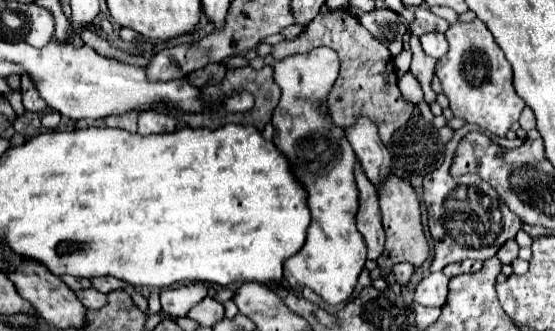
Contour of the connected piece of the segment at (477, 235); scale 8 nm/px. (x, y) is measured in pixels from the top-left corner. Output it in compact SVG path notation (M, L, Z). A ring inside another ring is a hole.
M469 123L457 129L451 141L445 145L445 161L443 165L425 175L423 181L423 201L427 205L429 215L429 231L433 237L435 259L431 271L441 271L449 263L457 263L463 259L491 259L501 249L507 239L513 239L521 229L521 221L517 215L509 211L499 193L481 177L451 177L449 163L455 153L459 139L469 131Z

